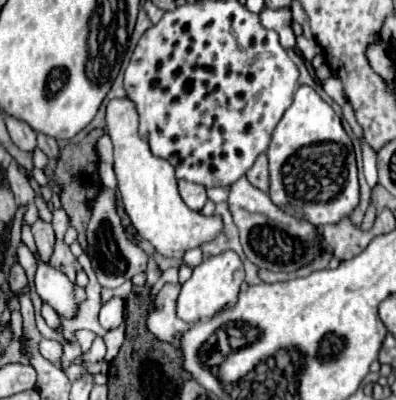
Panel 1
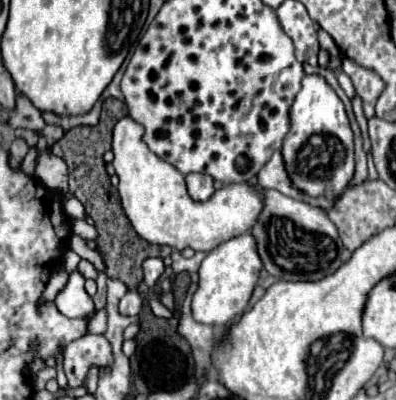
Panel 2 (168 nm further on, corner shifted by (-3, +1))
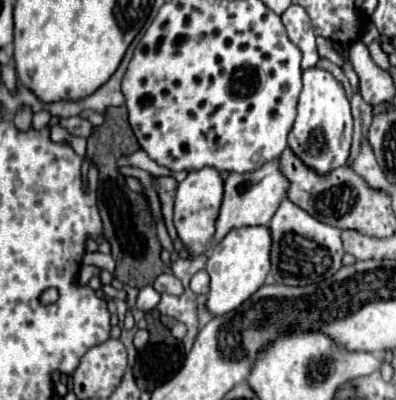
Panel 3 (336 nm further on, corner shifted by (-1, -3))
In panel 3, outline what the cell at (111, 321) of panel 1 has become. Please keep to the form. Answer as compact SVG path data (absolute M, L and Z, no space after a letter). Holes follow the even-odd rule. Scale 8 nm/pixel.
M147 285L147 287L143 287L143 289L139 291L137 301L135 301L135 307L137 307L139 311L151 311L157 303L159 303L159 293L157 293L151 285Z

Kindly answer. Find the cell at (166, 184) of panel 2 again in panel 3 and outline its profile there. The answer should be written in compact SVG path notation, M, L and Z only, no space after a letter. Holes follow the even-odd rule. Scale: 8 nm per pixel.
M277 159L267 161L261 169L253 173L229 173L225 179L225 193L219 215L215 219L215 235L213 243L219 243L231 229L253 227L253 225L269 225L277 205L285 197L285 177L277 173Z

